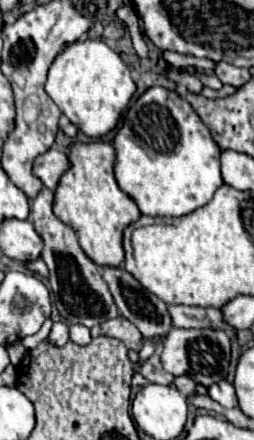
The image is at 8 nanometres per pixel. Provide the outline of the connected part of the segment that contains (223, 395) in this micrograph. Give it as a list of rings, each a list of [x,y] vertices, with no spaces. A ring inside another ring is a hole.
[[[221,379],[219,383],[209,387],[209,397],[213,401],[217,401],[223,407],[237,407],[237,397],[235,397],[235,389],[229,381]]]

